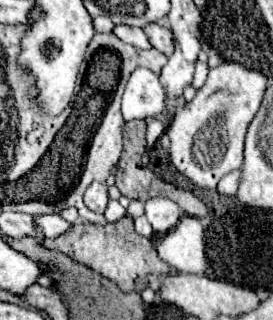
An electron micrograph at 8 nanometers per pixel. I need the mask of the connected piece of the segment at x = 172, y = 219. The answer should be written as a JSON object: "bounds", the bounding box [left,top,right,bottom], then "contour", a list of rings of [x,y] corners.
{"bounds":[146,197,182,235],"contour":[[[154,197],[154,199],[148,199],[146,201],[146,217],[152,225],[152,229],[160,235],[168,233],[176,221],[182,217],[182,211],[180,207],[172,201],[172,199],[166,199],[166,197]]]}

